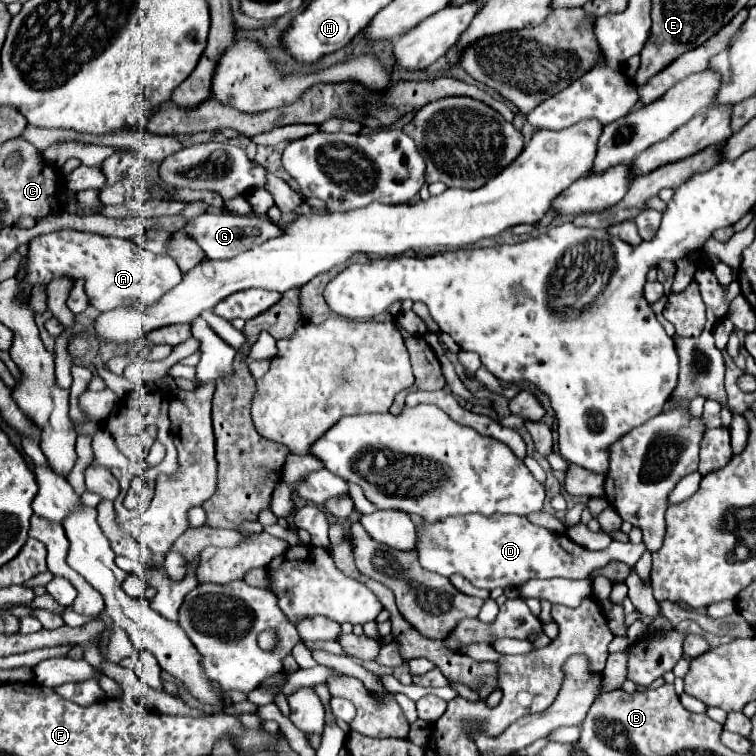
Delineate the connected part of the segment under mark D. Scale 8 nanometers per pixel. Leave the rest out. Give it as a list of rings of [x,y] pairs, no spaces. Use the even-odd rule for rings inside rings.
[[[452,515],[442,521],[428,523],[426,519],[422,525],[416,527],[416,551],[418,551],[418,561],[426,571],[438,573],[442,577],[450,577],[454,573],[460,573],[464,579],[468,579],[474,587],[492,591],[492,589],[504,589],[504,587],[520,587],[530,579],[552,579],[552,577],[566,577],[566,579],[586,579],[592,569],[604,567],[610,561],[620,561],[630,567],[636,565],[640,555],[646,551],[644,543],[632,545],[632,543],[618,543],[612,541],[604,551],[590,551],[584,549],[576,543],[570,541],[570,549],[560,543],[560,537],[550,533],[544,527],[532,525],[526,517],[520,515]]]

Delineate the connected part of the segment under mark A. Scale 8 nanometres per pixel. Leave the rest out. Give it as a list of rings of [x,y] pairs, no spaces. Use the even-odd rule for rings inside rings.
[[[62,229],[56,233],[34,237],[28,245],[28,277],[30,285],[48,285],[54,277],[86,279],[86,295],[100,311],[118,307],[152,307],[172,287],[182,281],[182,273],[168,255],[154,255],[138,247],[130,239],[104,237],[96,233]]]

